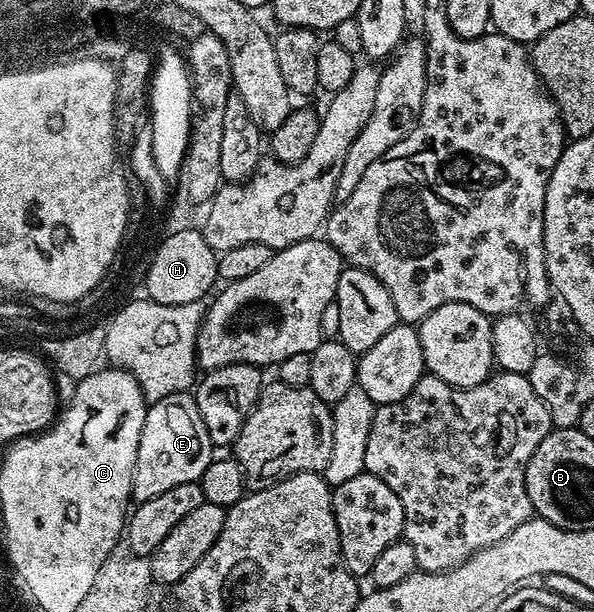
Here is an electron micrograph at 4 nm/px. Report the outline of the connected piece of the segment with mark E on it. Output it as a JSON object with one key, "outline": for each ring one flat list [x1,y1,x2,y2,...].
{"outline":[[191,391,175,392,161,400,151,401,148,405,146,422,142,426,142,438,138,438,138,458,132,483,132,500,136,504,146,502,150,498,158,498,158,494,182,486,182,482,197,482,206,470,208,463,214,459,214,446,210,442,210,434,206,434,206,422,202,414,198,414,198,402]]}

